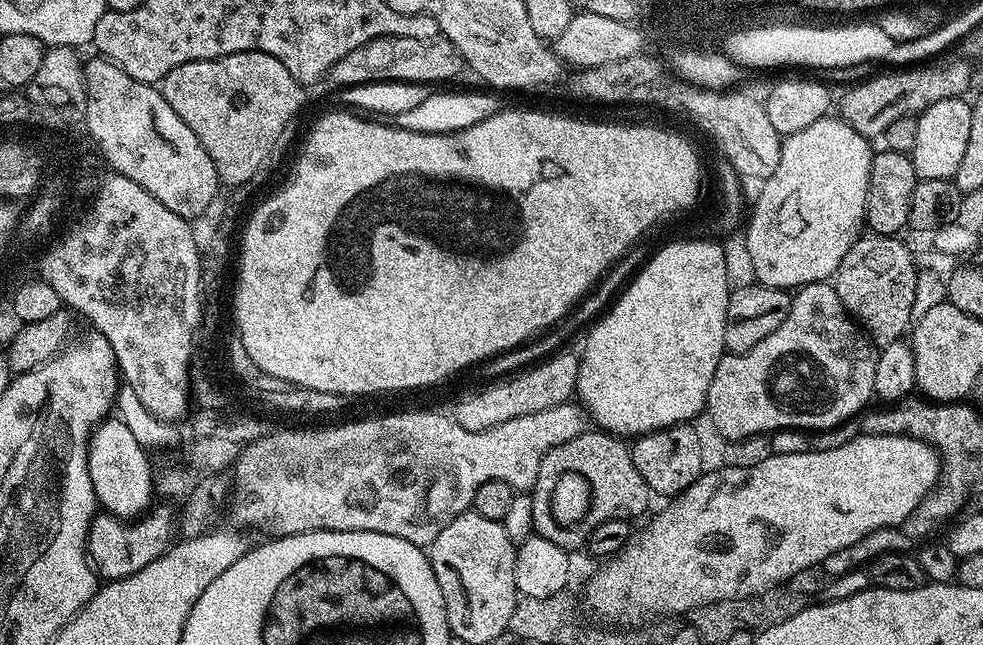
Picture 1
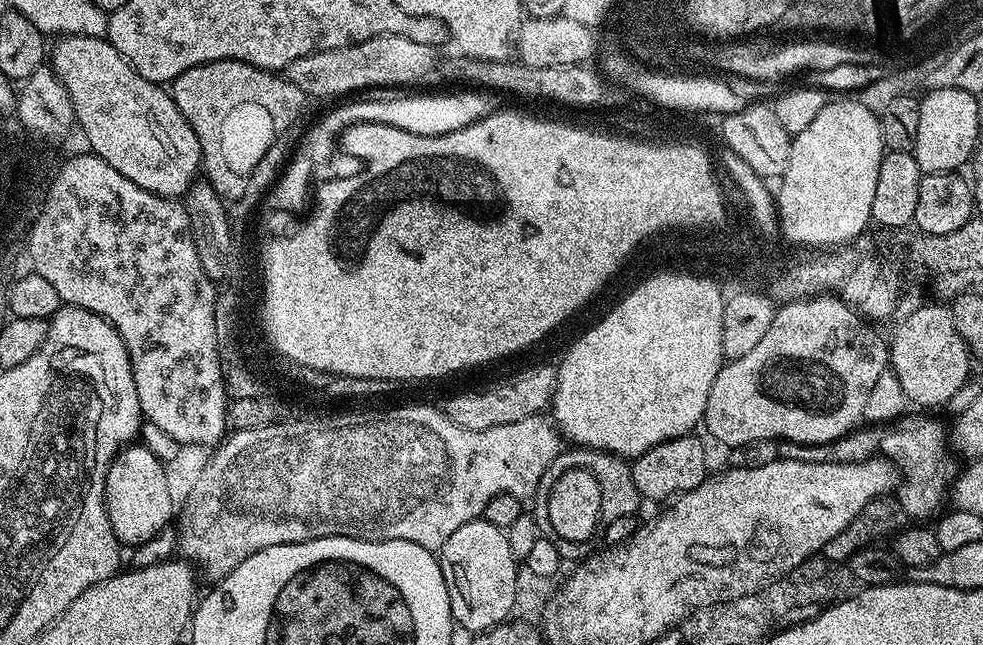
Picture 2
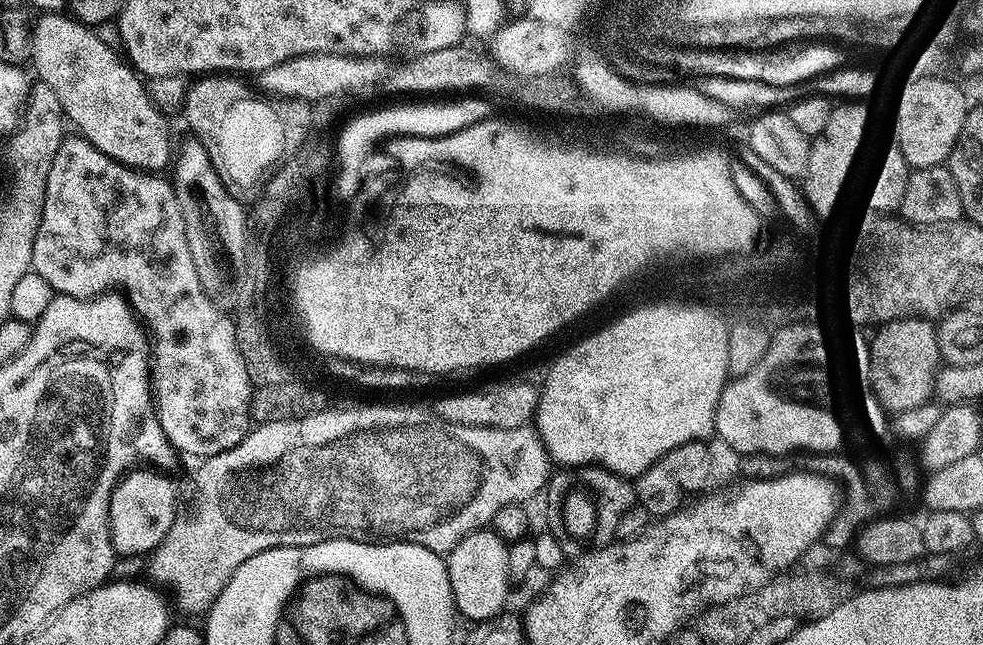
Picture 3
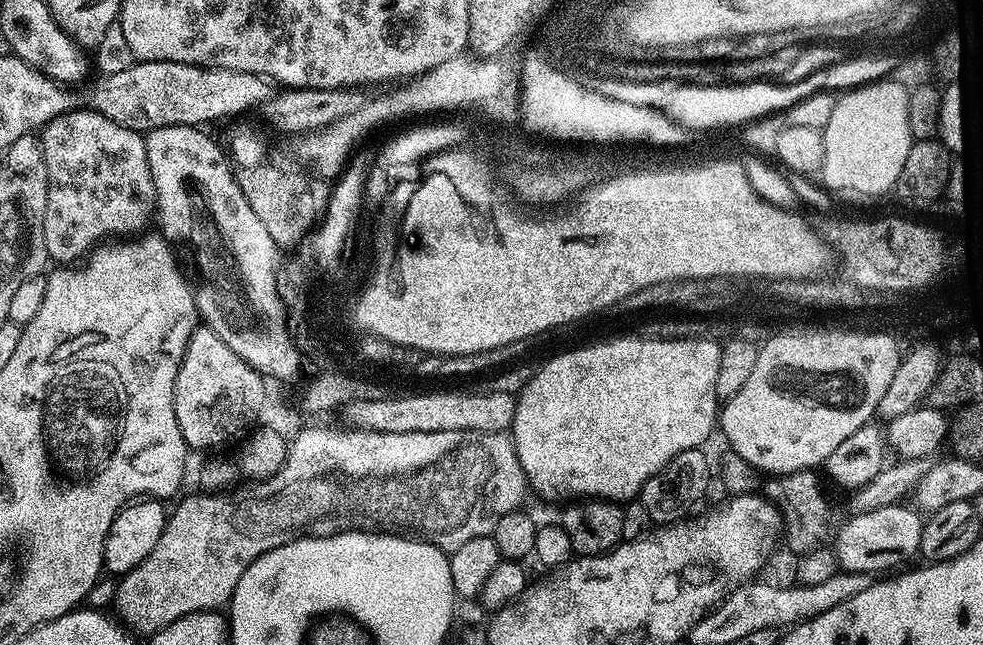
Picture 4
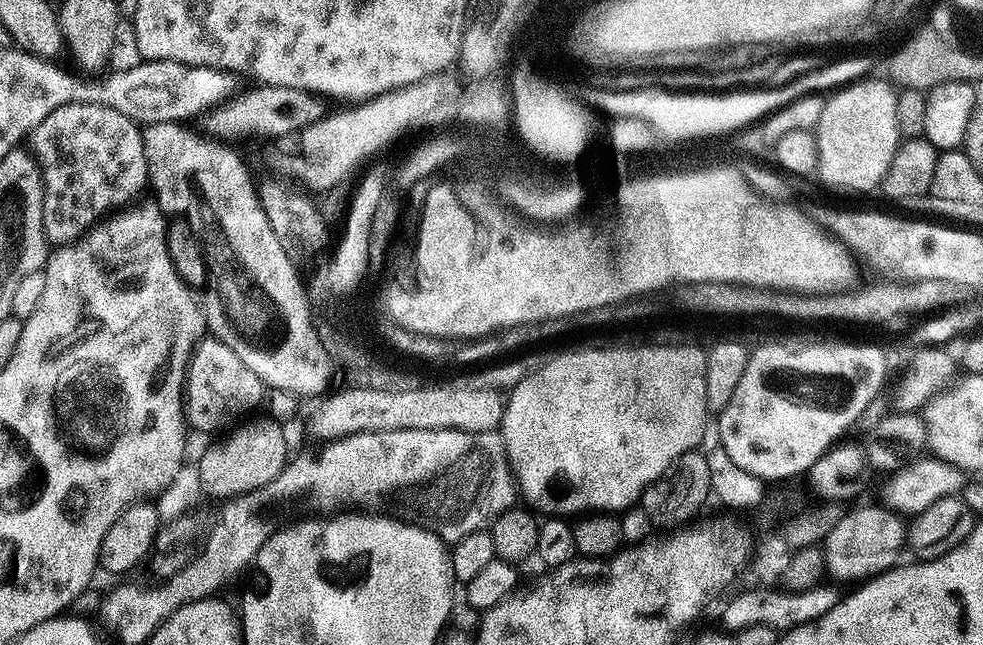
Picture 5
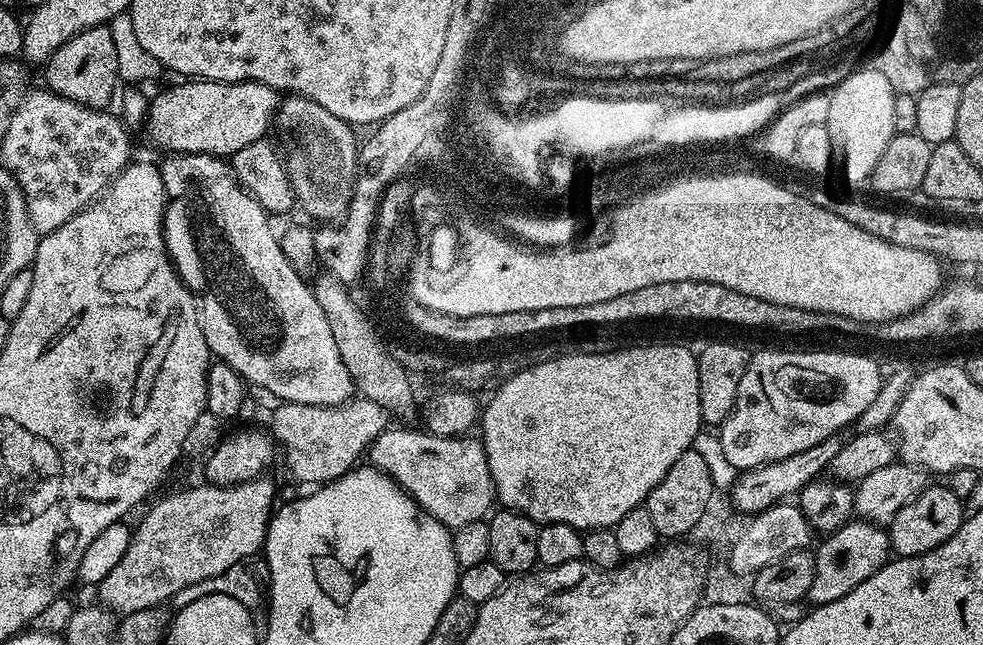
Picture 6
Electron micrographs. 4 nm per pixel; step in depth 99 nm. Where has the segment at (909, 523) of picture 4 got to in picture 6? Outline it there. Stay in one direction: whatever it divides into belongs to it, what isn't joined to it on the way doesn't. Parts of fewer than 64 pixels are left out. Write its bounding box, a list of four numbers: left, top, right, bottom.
[806,518,892,606]

